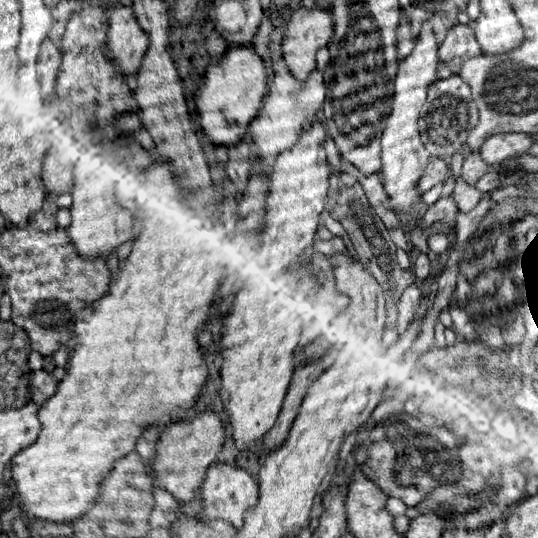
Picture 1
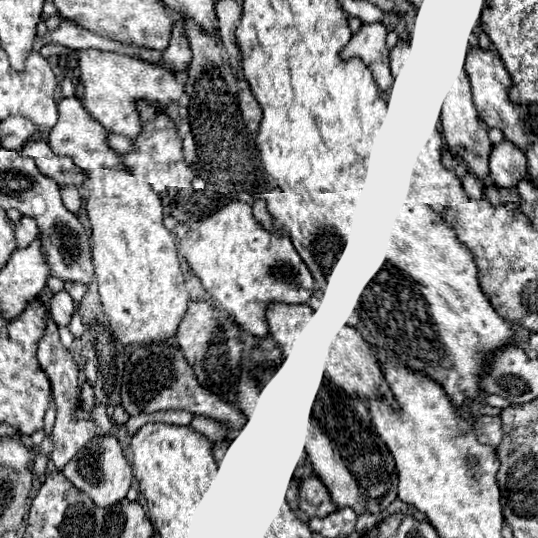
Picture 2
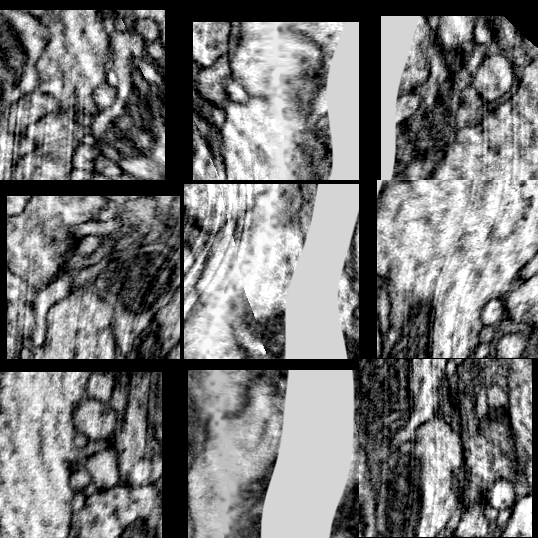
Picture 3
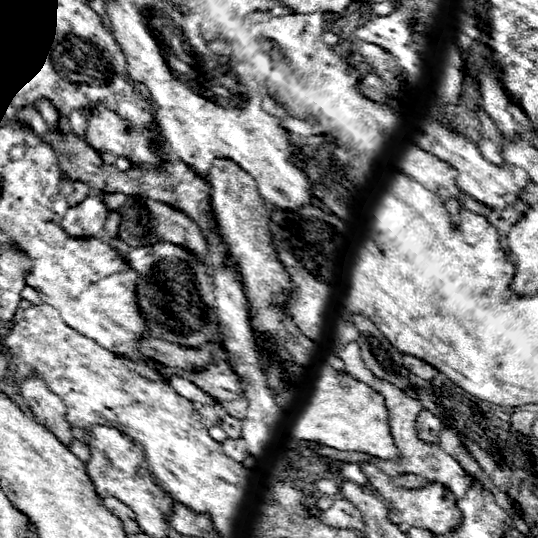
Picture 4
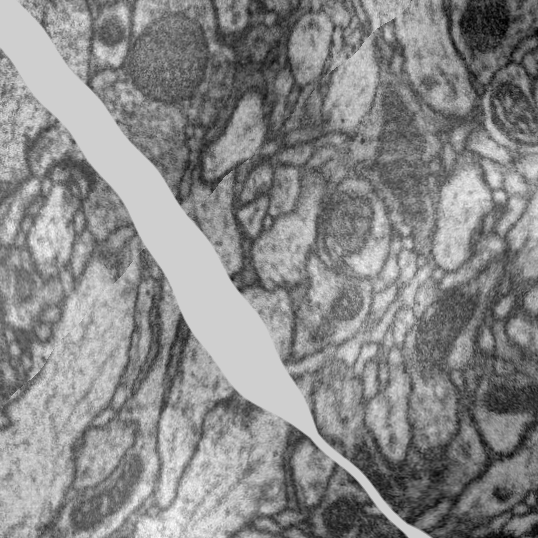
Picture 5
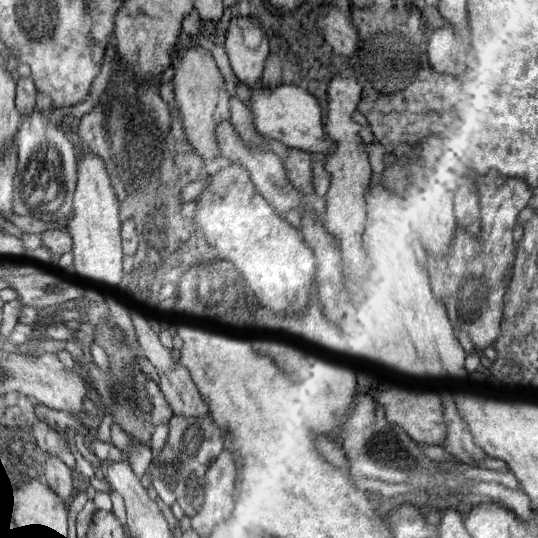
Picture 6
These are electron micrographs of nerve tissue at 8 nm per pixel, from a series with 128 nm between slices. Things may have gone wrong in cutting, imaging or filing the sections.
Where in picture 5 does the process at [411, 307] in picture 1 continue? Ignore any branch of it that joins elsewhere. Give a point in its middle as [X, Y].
[386, 414]

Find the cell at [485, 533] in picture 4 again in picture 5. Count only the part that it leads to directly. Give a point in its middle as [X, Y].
[347, 101]

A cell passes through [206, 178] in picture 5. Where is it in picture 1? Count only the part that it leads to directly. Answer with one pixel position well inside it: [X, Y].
[234, 88]

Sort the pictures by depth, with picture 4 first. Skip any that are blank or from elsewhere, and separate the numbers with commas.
4, 3, 2, 1, 6, 5

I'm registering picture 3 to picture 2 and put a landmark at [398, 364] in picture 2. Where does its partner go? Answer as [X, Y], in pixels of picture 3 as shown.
[265, 428]

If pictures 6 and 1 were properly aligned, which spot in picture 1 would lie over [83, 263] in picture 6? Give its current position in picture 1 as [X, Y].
[416, 203]

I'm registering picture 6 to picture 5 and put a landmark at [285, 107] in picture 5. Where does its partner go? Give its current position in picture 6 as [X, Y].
[263, 115]

